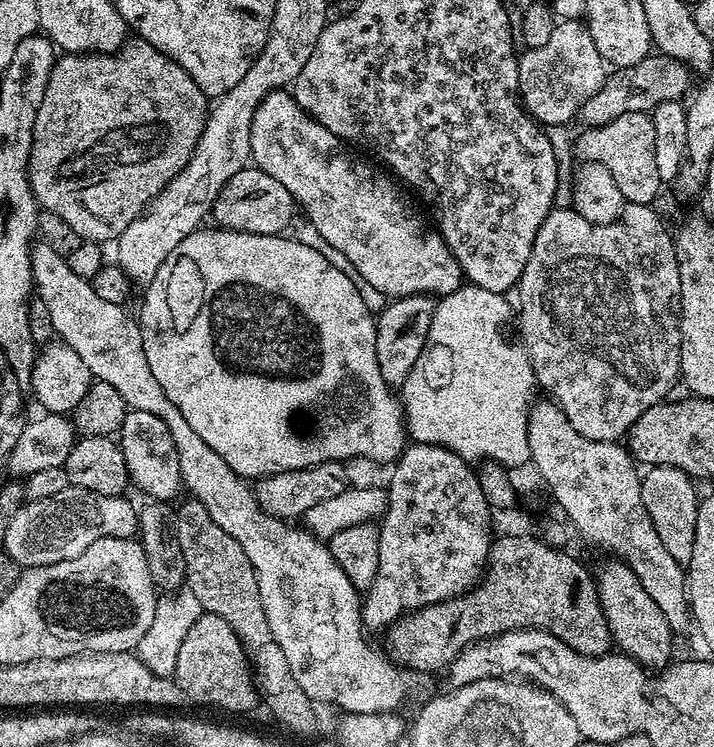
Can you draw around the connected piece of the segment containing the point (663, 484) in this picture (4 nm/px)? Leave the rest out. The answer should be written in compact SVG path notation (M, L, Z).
M657 464L643 473L640 485L642 502L646 506L654 530L658 532L659 541L662 546L666 546L666 554L670 554L670 558L674 558L680 565L686 566L690 562L690 554L694 554L694 526L698 518L697 485L693 477L687 476L681 468Z

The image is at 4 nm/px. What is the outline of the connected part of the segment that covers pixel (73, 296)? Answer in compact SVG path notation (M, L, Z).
M43 242L33 243L32 246L32 281L34 292L44 303L48 311L48 320L52 323L55 335L86 362L86 370L96 379L114 386L118 394L127 402L131 410L146 410L146 414L158 414L166 426L170 426L170 434L178 446L180 469L184 475L183 487L188 488L198 502L202 502L209 511L210 518L222 526L227 534L239 543L245 550L246 556L253 564L257 574L258 594L261 595L262 608L265 610L266 621L272 631L274 642L286 654L287 665L293 678L306 695L317 703L328 702L333 704L341 713L347 714L378 714L379 712L395 713L396 707L408 696L412 688L413 677L405 669L393 664L385 655L368 648L364 641L366 635L362 627L362 596L355 586L346 578L346 570L334 562L332 551L325 541L313 536L311 532L300 526L274 518L266 514L258 506L256 493L250 487L249 481L243 476L234 474L230 466L206 442L202 442L200 435L193 430L190 422L182 416L182 410L166 398L166 390L158 386L154 373L150 371L150 362L146 362L146 350L142 346L140 325L124 313L125 309L114 302L105 302L99 298L95 288L89 281L78 278L74 270L70 270L66 257L58 254L58 250L50 250Z

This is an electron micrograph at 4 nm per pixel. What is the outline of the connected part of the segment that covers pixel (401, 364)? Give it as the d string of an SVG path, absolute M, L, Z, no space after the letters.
M429 295L401 296L385 304L388 305L376 316L374 354L378 354L378 370L382 370L382 382L386 382L389 389L400 390L406 378L410 378L410 370L414 370L418 354L422 354L430 322L436 313L437 301Z

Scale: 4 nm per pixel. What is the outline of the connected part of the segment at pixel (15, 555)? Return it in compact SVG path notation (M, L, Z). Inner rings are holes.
M70 486L53 497L26 502L15 512L2 548L21 568L56 565L62 561L72 561L80 557L100 538L132 538L137 535L137 509L124 496L106 496L94 491Z

